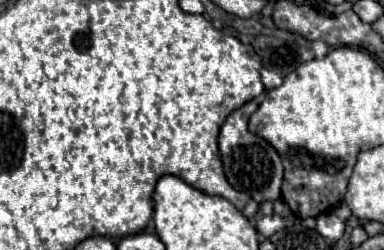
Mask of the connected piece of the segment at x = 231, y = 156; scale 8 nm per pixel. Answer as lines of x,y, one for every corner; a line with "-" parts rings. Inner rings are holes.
251,100
245,106
237,108
233,114
229,114
229,118
225,120
225,124
221,126
221,132
219,132
219,152
221,152
221,160
223,160
223,168
225,168
225,176
227,176
229,184
239,192
247,192
257,204
261,204
265,200
273,202
281,196
283,166
281,166
279,154
273,150
273,146
247,130
249,116
255,110
257,110
257,102

